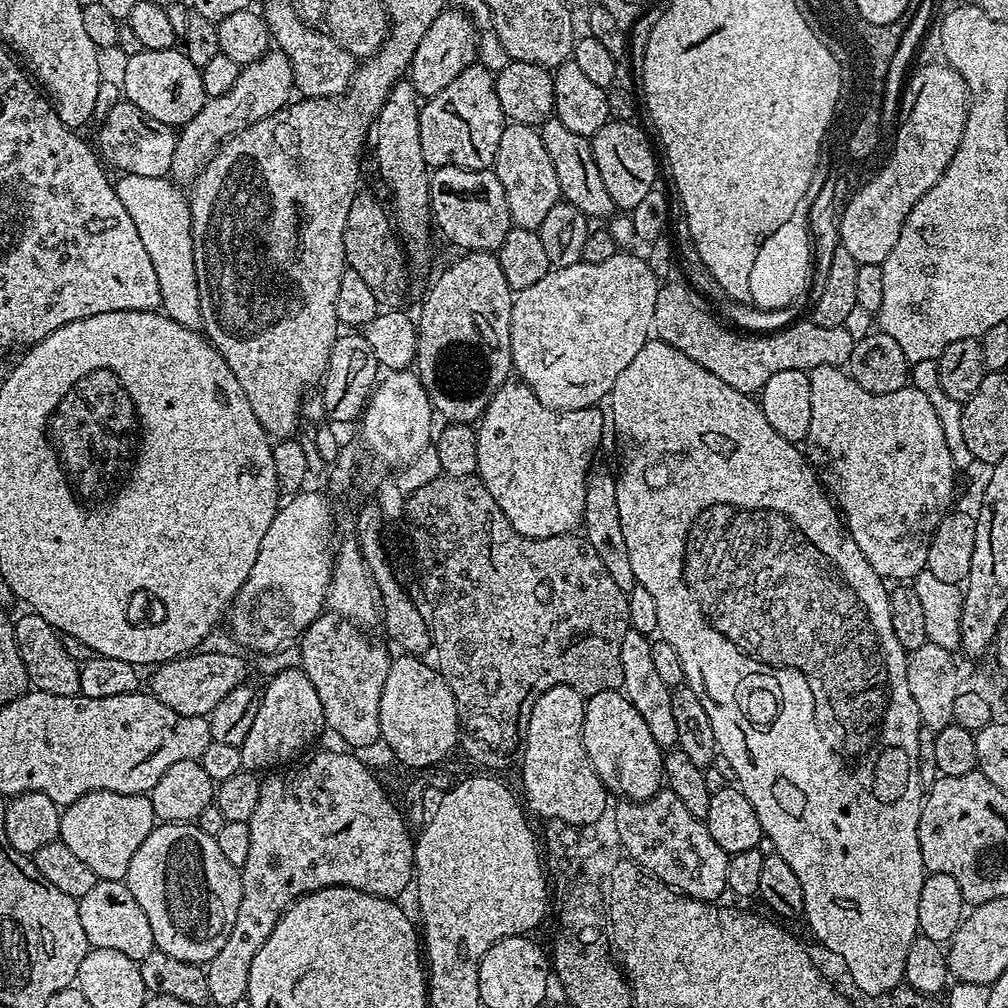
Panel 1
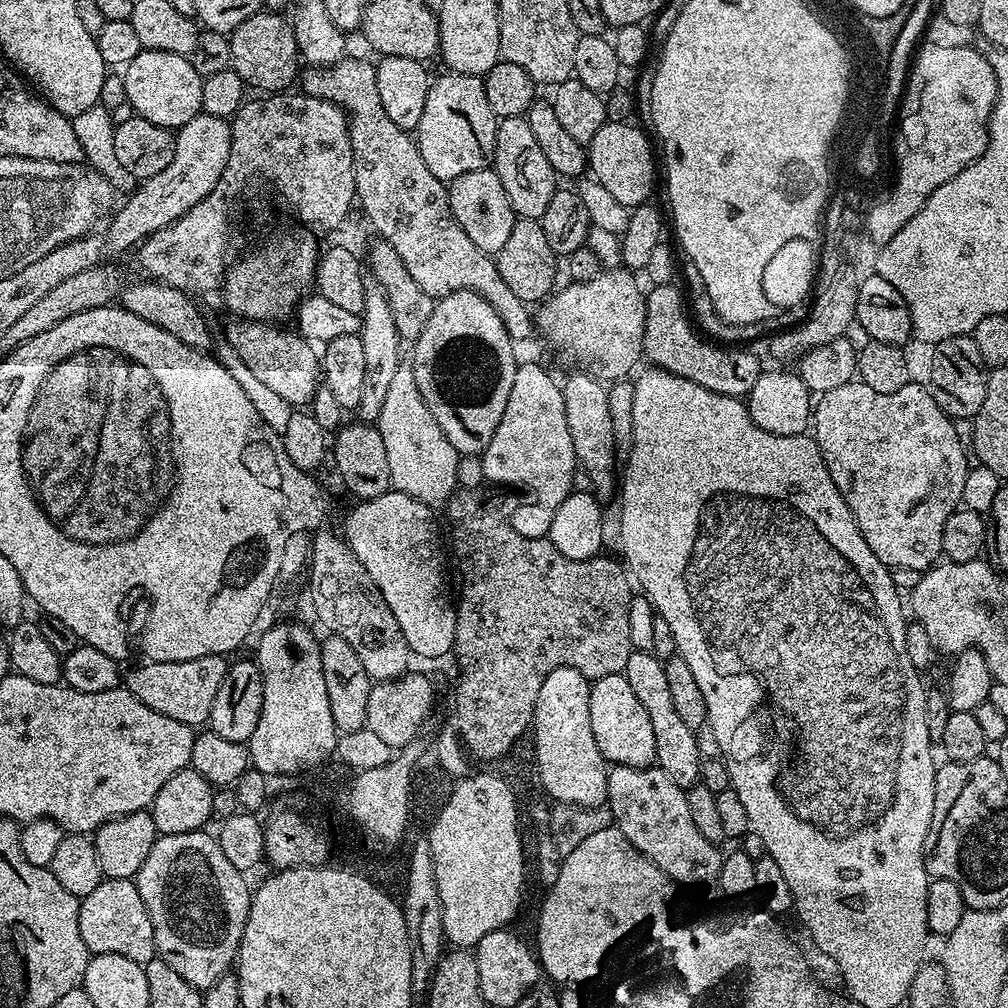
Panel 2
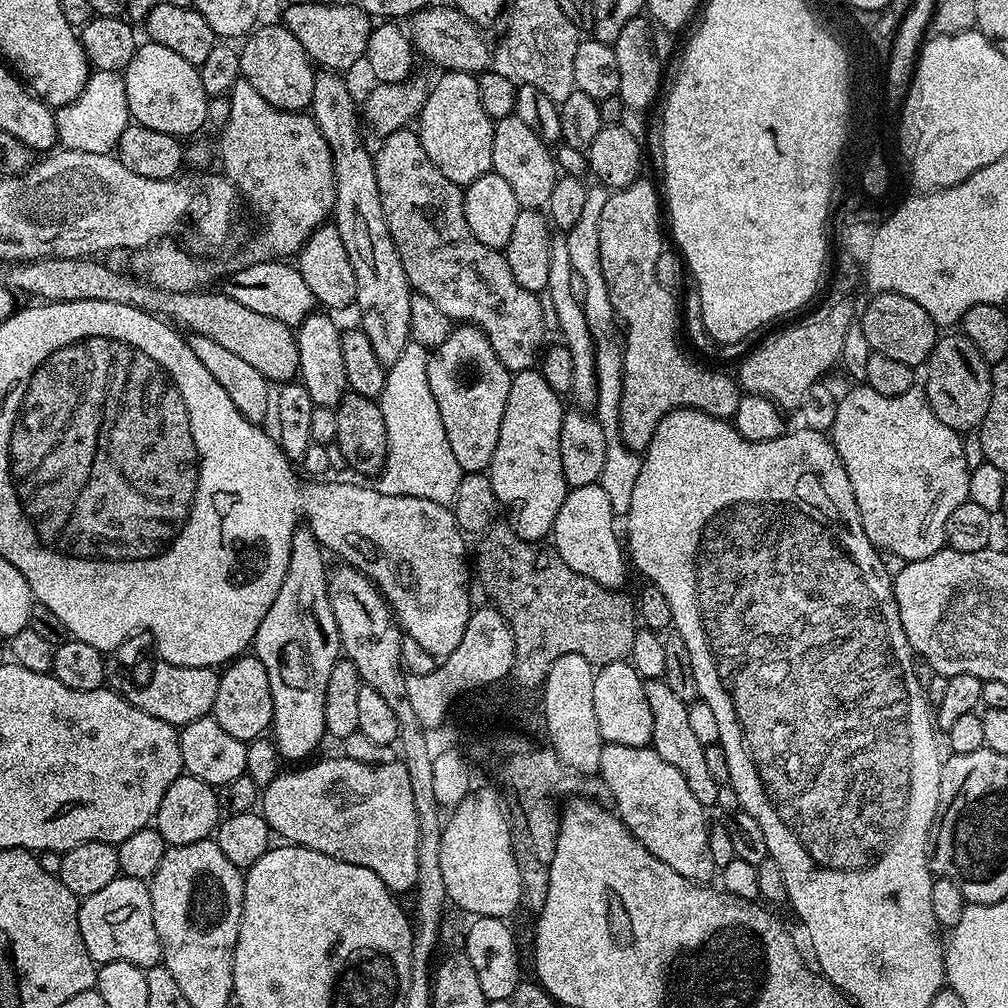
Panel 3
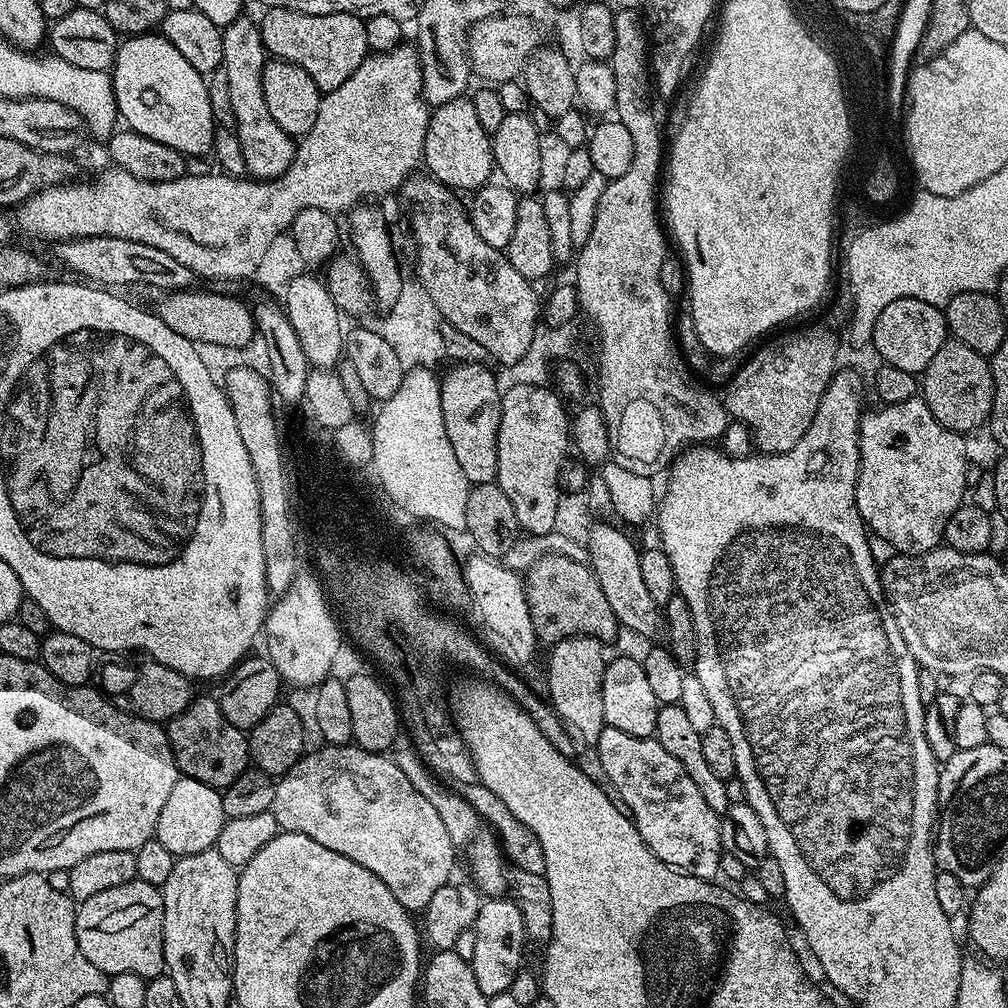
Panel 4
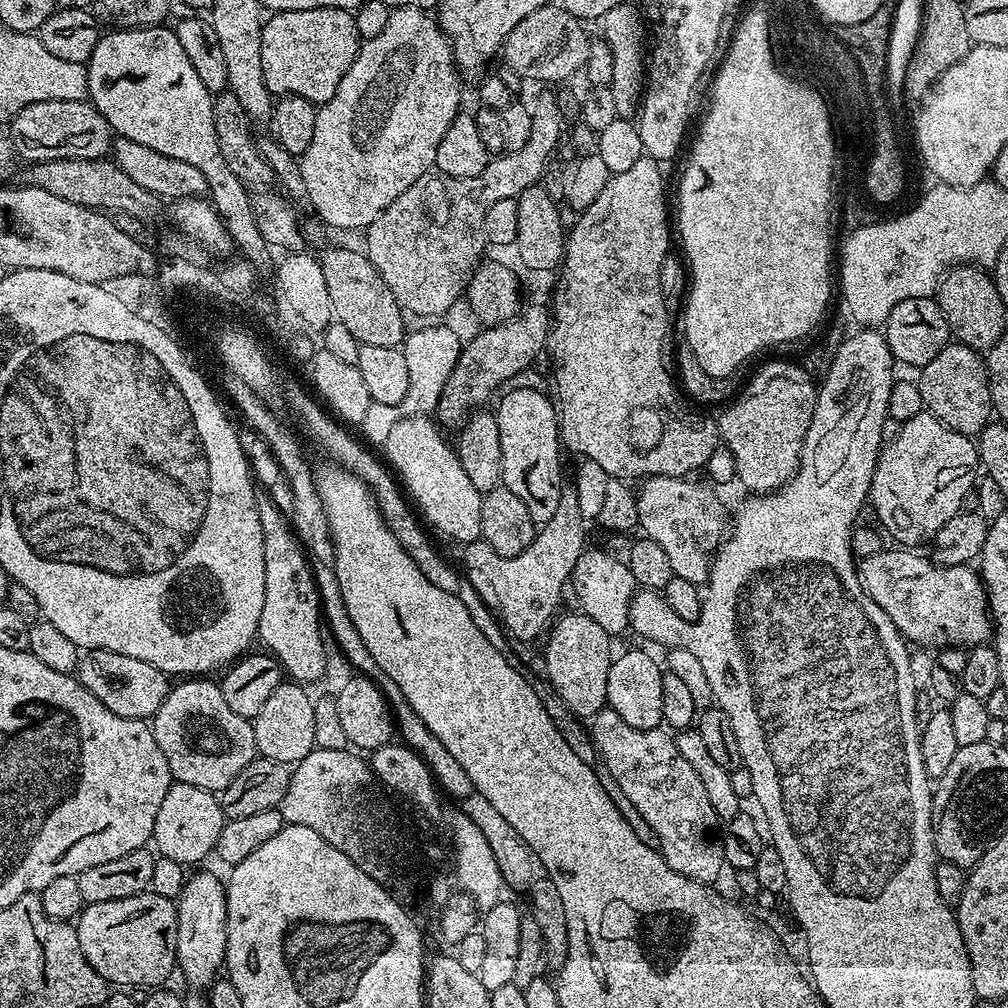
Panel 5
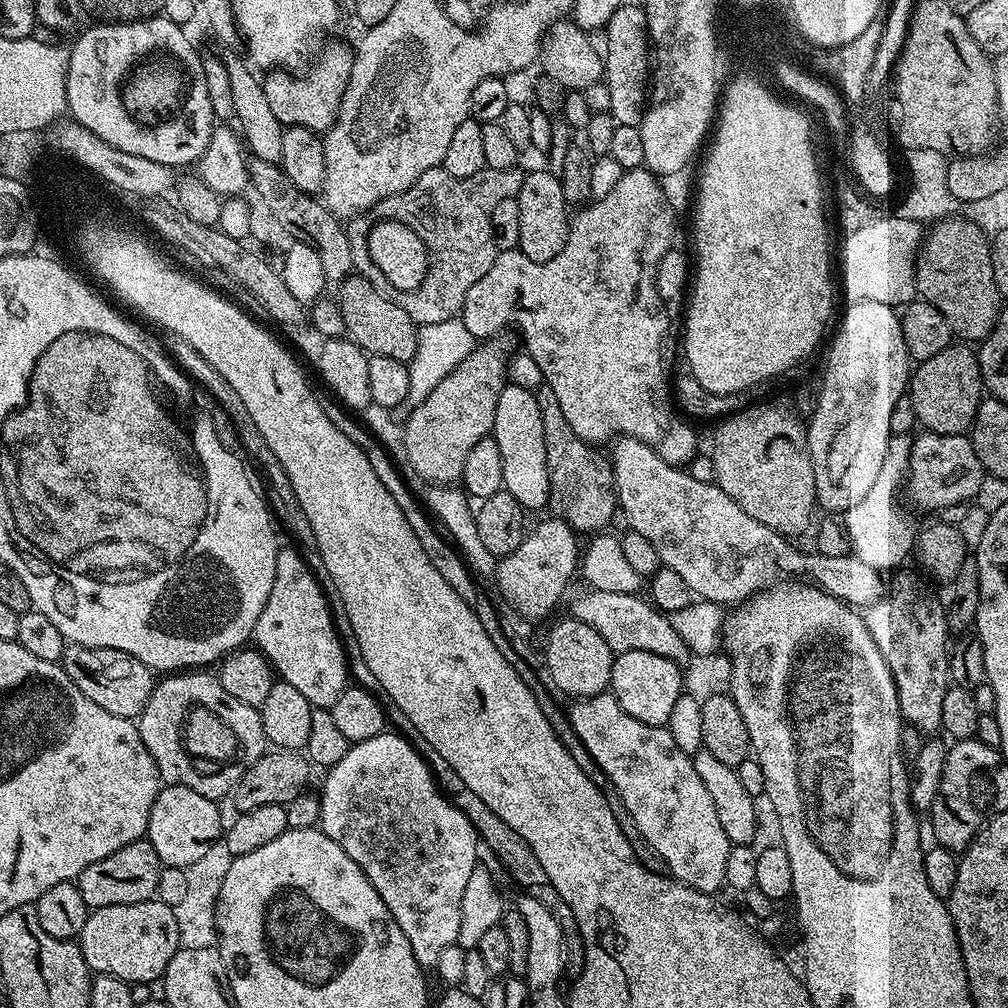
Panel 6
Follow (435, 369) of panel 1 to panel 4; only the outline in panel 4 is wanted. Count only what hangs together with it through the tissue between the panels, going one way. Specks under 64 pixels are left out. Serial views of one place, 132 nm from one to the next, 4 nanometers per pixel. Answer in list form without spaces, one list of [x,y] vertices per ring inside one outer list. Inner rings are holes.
[[[453,363],[452,369],[448,373],[443,374],[440,380],[441,392],[441,408],[442,419],[446,422],[446,438],[450,438],[450,447],[454,449],[454,454],[458,457],[458,463],[462,465],[462,474],[466,474],[469,485],[475,486],[478,484],[491,484],[495,481],[496,471],[498,470],[498,434],[500,422],[500,398],[502,395],[501,385],[496,385],[496,376],[491,372],[490,367],[484,364],[468,364],[468,363]]]

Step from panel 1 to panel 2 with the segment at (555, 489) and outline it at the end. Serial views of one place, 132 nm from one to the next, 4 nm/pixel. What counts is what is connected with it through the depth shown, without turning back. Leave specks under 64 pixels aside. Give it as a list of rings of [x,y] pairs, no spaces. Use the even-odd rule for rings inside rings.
[[[521,363],[517,367],[510,399],[506,401],[506,410],[502,410],[502,422],[498,424],[490,445],[480,457],[485,481],[518,488],[521,494],[518,503],[525,508],[544,508],[544,500],[536,500],[536,496],[532,496],[532,488],[564,488],[565,496],[573,492],[574,476],[578,474],[578,467],[566,422],[563,390],[558,380],[556,384],[555,378],[542,365]]]

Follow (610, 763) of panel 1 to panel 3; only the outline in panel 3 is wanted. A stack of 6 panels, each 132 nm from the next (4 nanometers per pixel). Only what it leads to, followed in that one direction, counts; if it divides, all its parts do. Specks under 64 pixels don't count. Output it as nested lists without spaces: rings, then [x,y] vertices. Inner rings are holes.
[[[616,660],[603,665],[594,678],[594,718],[598,718],[600,739],[605,744],[622,746],[651,745],[654,718],[650,718],[650,702],[646,702],[644,680],[631,662]]]

